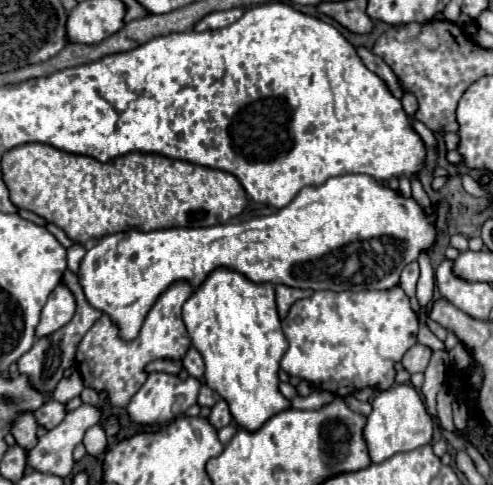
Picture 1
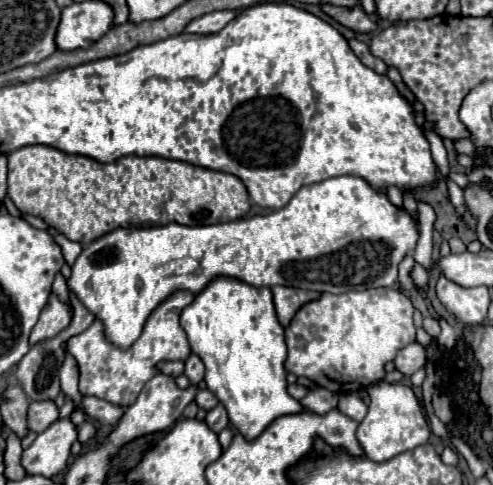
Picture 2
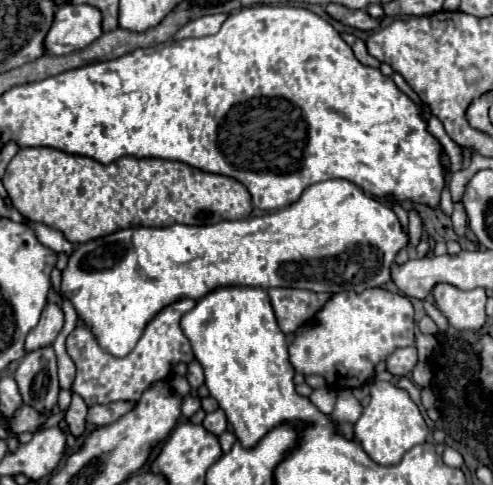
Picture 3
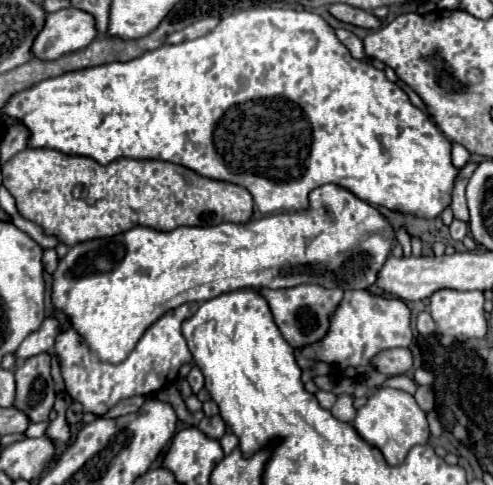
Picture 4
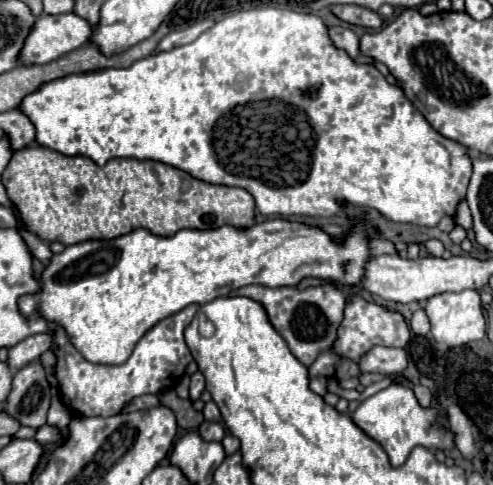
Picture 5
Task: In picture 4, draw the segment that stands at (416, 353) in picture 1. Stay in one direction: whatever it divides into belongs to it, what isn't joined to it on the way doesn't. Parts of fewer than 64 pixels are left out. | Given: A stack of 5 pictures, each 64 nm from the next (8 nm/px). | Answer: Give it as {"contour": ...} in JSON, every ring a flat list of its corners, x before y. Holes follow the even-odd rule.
{"contour":[[406,348,382,350,372,358,372,366,386,376,406,374,412,368,412,354]]}

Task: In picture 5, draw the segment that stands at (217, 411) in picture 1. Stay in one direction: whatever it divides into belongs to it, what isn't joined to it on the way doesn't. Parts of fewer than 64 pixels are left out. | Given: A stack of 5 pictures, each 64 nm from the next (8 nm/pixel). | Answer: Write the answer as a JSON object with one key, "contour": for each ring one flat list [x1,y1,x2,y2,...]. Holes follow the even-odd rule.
{"contour":[[204,422,200,428,198,428,198,434,202,436,202,440,206,442,220,442,224,438,224,428,222,424,218,422]]}

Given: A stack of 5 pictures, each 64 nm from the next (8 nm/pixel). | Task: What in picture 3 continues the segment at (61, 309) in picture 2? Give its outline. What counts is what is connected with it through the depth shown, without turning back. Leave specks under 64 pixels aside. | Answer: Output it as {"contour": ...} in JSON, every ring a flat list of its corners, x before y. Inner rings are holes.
{"contour":[[48,304,42,312,42,318,40,318,38,326,26,336,24,350,34,352,34,350,40,350,44,346,50,346,56,340,62,326,64,326,62,310,56,304]]}

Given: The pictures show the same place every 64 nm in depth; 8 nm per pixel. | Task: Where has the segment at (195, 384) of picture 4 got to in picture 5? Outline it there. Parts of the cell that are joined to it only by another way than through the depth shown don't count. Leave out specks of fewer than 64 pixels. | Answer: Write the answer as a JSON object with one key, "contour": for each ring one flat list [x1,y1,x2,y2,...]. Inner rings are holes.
{"contour":[[196,372,196,374,192,374,192,382,190,382,190,400,194,402,194,400,198,400,200,398,200,394,204,392,204,376,200,374,200,372]]}

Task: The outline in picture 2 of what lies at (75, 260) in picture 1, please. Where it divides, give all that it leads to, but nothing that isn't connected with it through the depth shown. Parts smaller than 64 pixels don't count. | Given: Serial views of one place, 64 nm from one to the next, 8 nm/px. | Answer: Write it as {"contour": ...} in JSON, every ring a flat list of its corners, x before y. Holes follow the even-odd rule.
{"contour":[[48,228,46,230,50,236,52,236,52,240,60,246,60,250,62,250,62,254,64,254,64,260,72,266,74,264,74,260,76,260,76,256,82,252,82,246,78,244,78,242,72,242,72,240,68,240,62,232,58,232,56,228]]}

